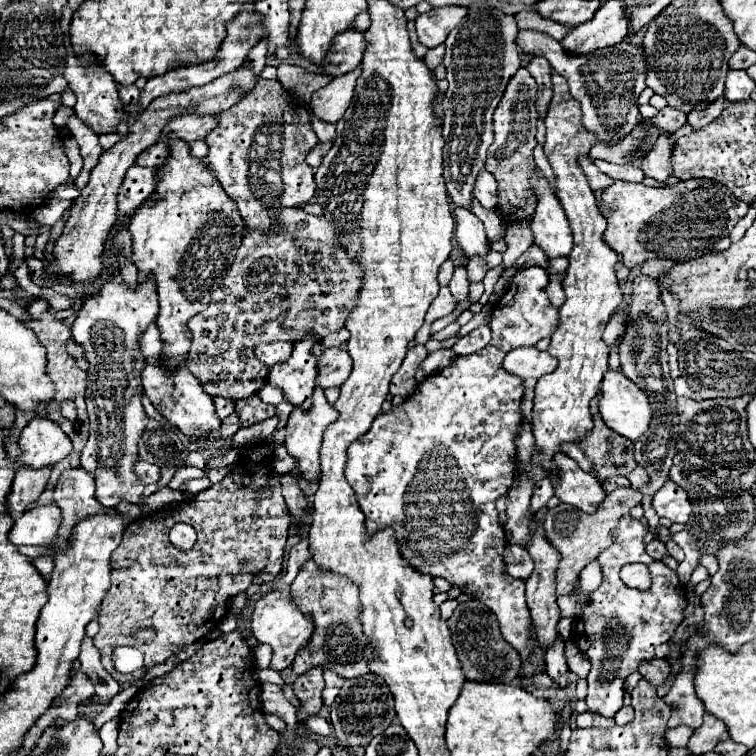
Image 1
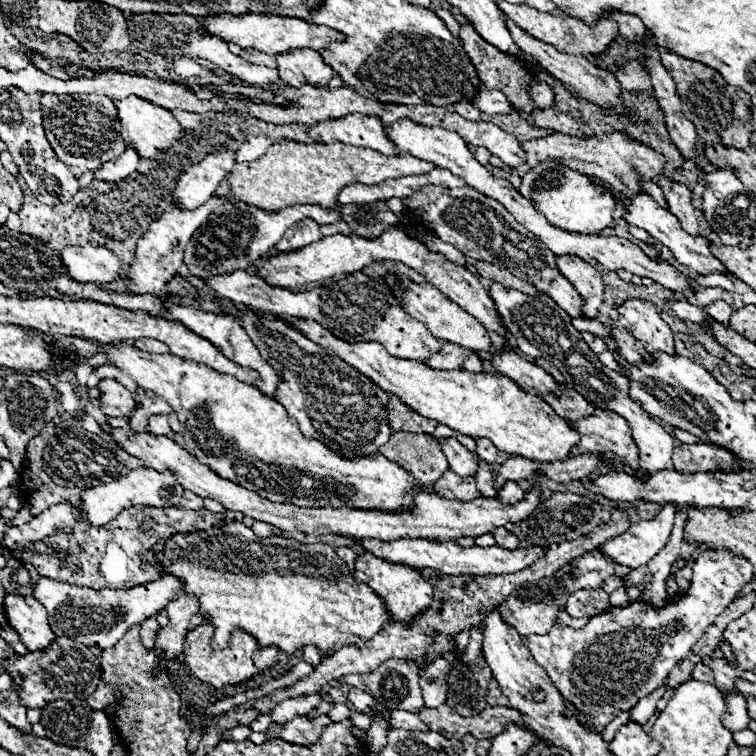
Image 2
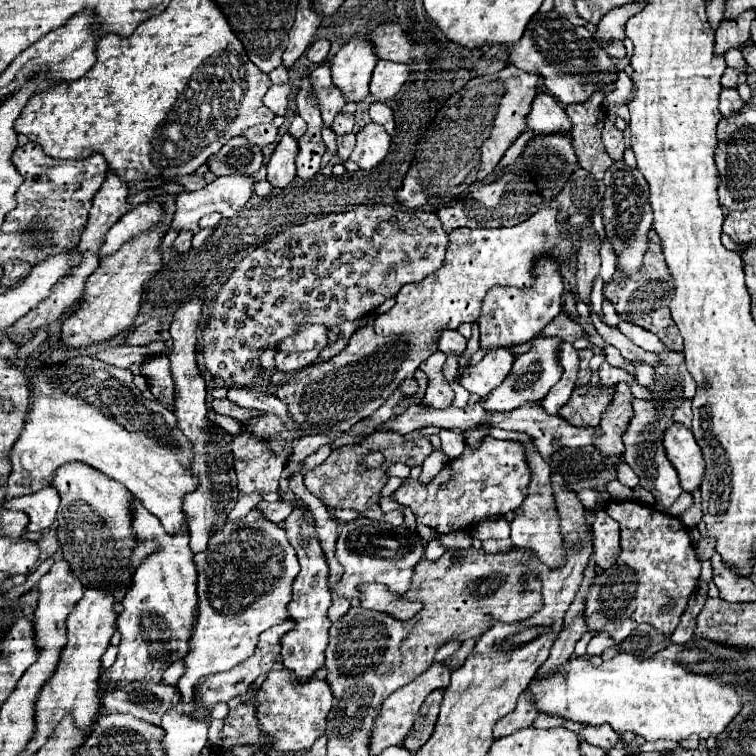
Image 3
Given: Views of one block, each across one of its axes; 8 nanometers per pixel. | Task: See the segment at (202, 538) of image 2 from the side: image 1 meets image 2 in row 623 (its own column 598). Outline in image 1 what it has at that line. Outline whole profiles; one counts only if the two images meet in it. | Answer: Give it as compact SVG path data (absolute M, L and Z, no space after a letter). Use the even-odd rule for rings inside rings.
M552 72L552 100L544 118L546 124L546 142L544 154L556 176L556 196L566 210L570 228L574 234L574 248L568 254L568 270L562 280L566 302L560 306L560 322L552 334L548 352L558 358L558 366L552 374L546 374L538 380L534 392L534 420L532 432L536 438L536 452L532 462L542 464L548 474L552 474L554 464L552 456L560 452L562 442L578 442L594 424L588 410L590 400L598 394L604 372L608 370L608 344L602 340L602 332L618 306L622 304L622 290L618 286L614 264L616 252L606 244L604 230L606 218L598 212L594 192L588 186L588 180L578 164L580 156L588 156L590 148L596 144L590 132L582 130L580 124L580 104L570 96L566 78Z

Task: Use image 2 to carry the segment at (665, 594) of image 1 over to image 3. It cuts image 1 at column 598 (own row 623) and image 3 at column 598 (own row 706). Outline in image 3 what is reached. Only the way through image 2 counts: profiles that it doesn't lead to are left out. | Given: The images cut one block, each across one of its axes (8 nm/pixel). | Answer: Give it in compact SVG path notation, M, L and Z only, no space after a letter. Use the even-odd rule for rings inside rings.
M610 500L606 512L620 524L622 554L612 568L594 578L584 610L588 630L594 634L608 632L614 642L622 642L638 624L648 622L670 636L700 578L700 560L694 554L686 526L678 518L634 500ZM668 604L672 608L664 610Z

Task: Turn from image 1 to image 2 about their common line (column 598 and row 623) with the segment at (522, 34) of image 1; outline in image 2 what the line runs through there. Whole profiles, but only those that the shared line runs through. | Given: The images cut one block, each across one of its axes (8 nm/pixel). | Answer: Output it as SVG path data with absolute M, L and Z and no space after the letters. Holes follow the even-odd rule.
M162 576L156 582L140 584L130 590L92 590L86 586L72 586L66 582L56 582L50 578L40 578L34 584L34 598L46 608L50 628L56 636L76 640L88 648L108 650L132 628L142 624L148 616L164 610L180 592L184 590L184 580L176 576Z

